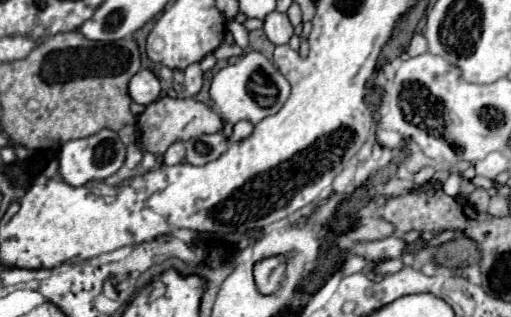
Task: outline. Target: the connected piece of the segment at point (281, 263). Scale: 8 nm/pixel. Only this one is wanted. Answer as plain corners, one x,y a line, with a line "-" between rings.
284,255
260,259
254,265
254,281
256,281
258,291
262,295
272,295
278,289
280,281
284,277
284,271
286,271
286,257

